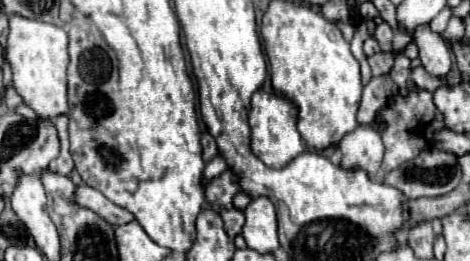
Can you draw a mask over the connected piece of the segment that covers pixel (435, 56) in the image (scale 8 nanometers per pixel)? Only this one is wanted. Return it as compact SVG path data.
M421 25L413 31L415 43L419 47L419 59L421 65L427 69L431 75L447 75L451 69L451 51L443 43L441 35L431 31L429 25Z

